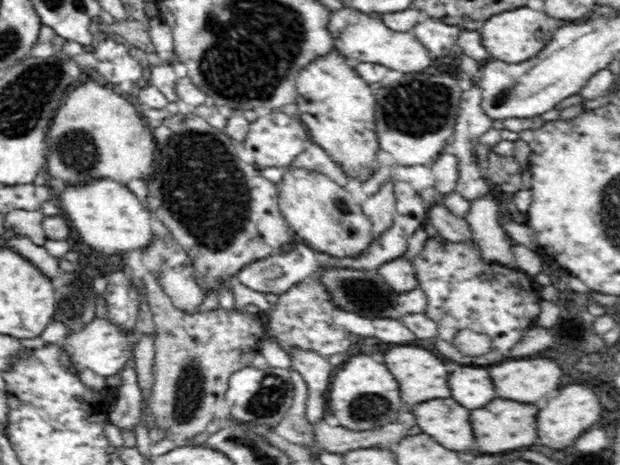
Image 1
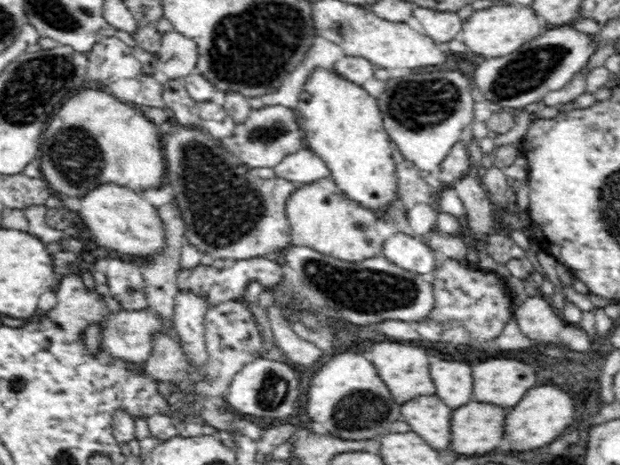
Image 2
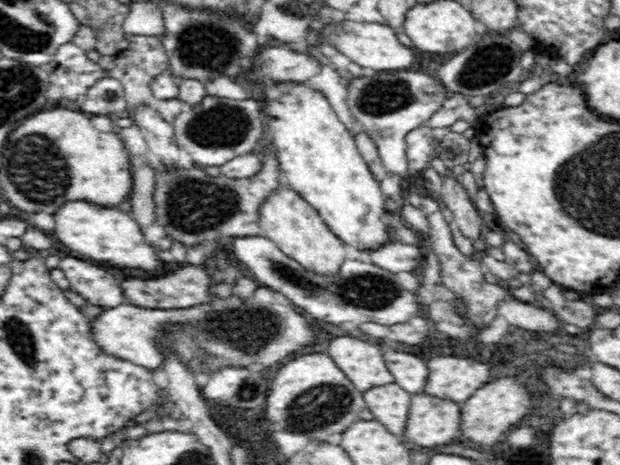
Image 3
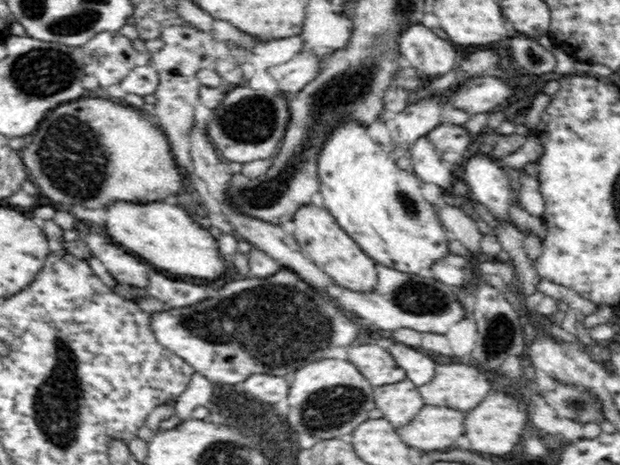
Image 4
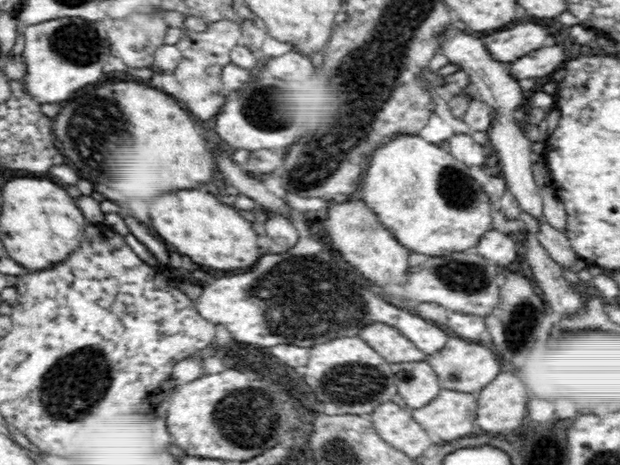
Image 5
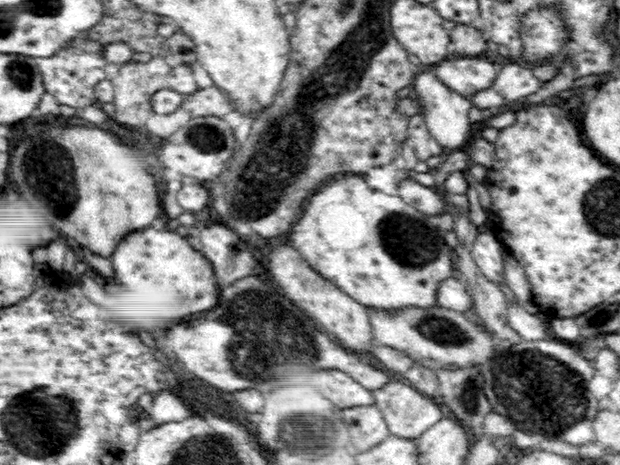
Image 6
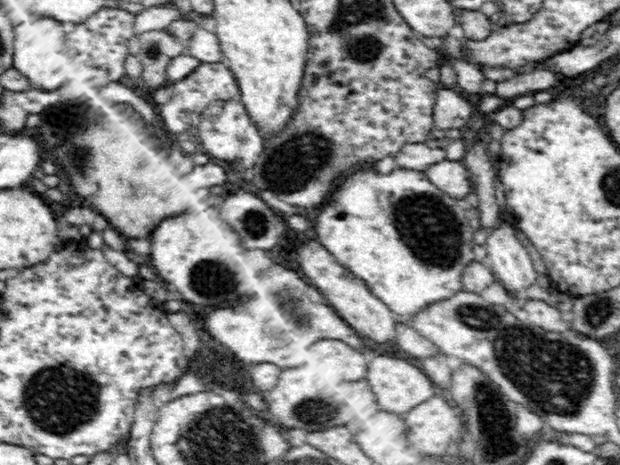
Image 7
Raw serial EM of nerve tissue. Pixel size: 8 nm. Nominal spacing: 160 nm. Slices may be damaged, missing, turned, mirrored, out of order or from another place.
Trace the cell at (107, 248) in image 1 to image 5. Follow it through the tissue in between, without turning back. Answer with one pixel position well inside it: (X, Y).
(215, 236)

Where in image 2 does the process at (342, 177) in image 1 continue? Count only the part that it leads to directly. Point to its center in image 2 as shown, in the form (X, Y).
(305, 166)

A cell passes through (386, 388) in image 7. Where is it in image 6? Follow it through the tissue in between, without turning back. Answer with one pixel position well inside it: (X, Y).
(407, 414)

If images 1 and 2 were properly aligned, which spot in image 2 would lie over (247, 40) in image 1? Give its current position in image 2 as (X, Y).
(254, 37)

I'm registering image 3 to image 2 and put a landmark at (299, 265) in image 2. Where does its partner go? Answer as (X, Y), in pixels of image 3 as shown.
(273, 267)

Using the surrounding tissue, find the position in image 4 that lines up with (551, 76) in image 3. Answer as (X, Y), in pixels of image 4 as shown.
(598, 73)

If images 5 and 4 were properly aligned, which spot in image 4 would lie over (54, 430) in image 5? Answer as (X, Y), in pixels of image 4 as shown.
(45, 448)

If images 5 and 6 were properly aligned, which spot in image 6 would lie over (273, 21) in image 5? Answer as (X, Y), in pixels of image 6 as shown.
(217, 53)

